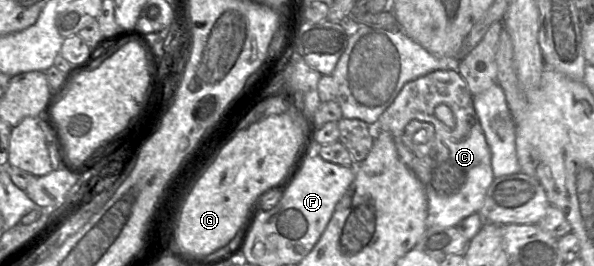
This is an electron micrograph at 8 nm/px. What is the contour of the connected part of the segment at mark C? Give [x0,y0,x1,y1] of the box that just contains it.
[369,70,495,228]

